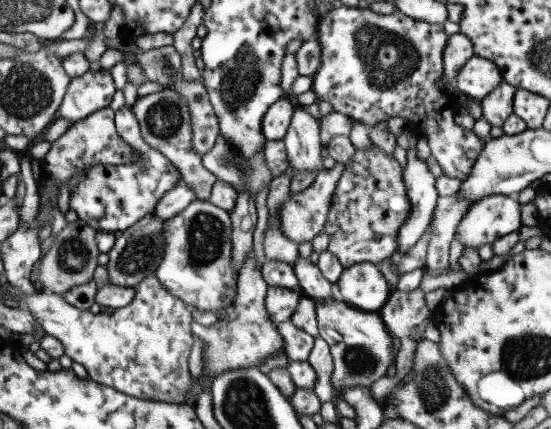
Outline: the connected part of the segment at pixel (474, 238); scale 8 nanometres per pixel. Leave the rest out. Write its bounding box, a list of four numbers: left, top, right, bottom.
[455,195,520,250]

